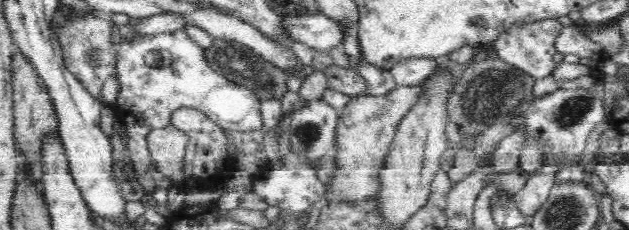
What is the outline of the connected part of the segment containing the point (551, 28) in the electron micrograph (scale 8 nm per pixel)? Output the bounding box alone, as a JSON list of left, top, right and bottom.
[491,20,565,78]

